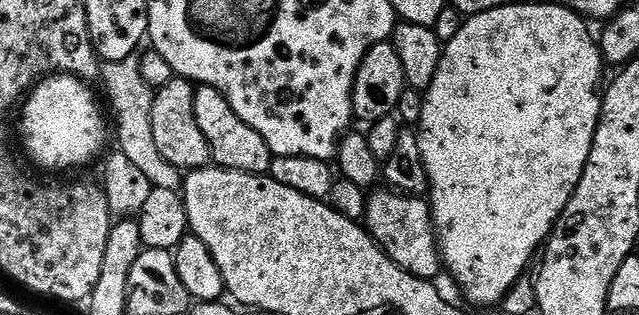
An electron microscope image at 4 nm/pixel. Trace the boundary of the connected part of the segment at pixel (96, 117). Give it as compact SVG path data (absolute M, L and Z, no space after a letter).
M50 75L41 80L32 91L28 92L21 115L21 139L29 150L29 155L41 167L49 171L69 171L72 167L85 167L105 147L105 142L111 139L111 127L105 124L105 115L101 112L101 103L92 91L90 84L84 79L73 75Z

